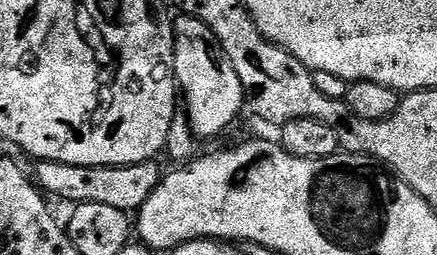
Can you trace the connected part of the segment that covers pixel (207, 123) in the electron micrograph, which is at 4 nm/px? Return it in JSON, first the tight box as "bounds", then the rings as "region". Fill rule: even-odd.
{"bounds":[173,17,246,140],"region":[[[180,17],[173,22],[174,65],[182,107],[186,112],[188,127],[197,140],[212,139],[220,135],[246,107],[242,81],[230,65],[230,57],[222,49],[218,37],[202,21],[191,17]]]}

